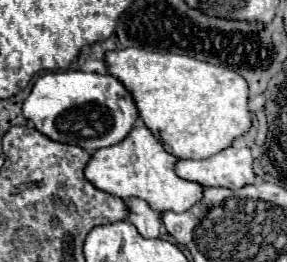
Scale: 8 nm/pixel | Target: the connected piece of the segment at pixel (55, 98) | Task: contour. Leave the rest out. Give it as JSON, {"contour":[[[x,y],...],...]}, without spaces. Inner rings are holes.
{"contour":[[[80,69],[48,71],[40,75],[22,105],[22,113],[46,137],[68,145],[80,145],[90,153],[120,143],[138,121],[138,107],[122,81],[110,73],[100,75]]]}

